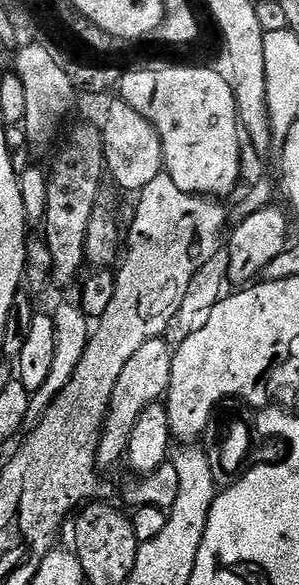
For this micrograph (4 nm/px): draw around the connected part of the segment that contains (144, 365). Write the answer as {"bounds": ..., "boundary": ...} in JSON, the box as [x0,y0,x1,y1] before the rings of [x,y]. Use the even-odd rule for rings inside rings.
{"bounds":[97,338,175,469],"boundary":[[[166,338],[145,341],[137,353],[133,353],[125,365],[121,377],[117,377],[117,385],[113,385],[113,397],[109,401],[107,420],[103,422],[103,436],[99,438],[97,449],[97,464],[100,468],[106,469],[114,463],[123,463],[127,454],[130,434],[137,424],[137,419],[149,405],[160,402],[166,396],[171,378],[173,377],[173,357],[175,352],[172,344],[167,344]]]}

